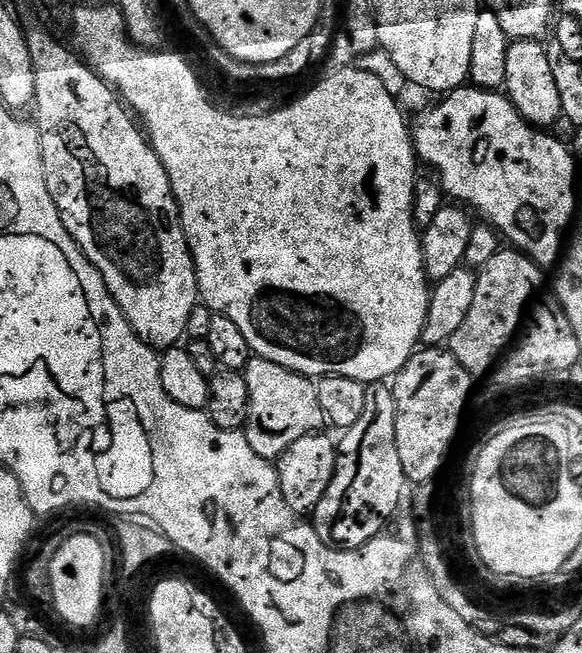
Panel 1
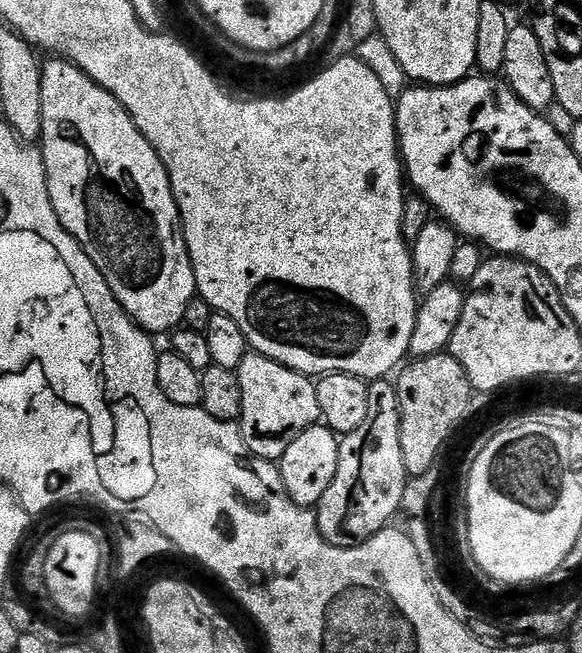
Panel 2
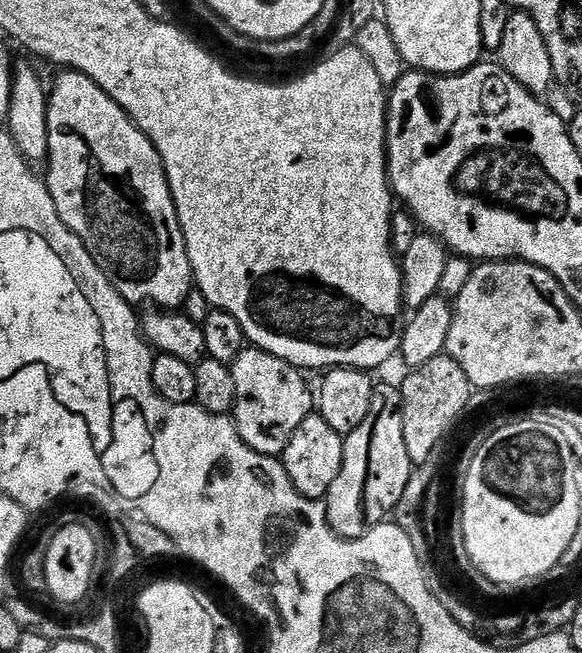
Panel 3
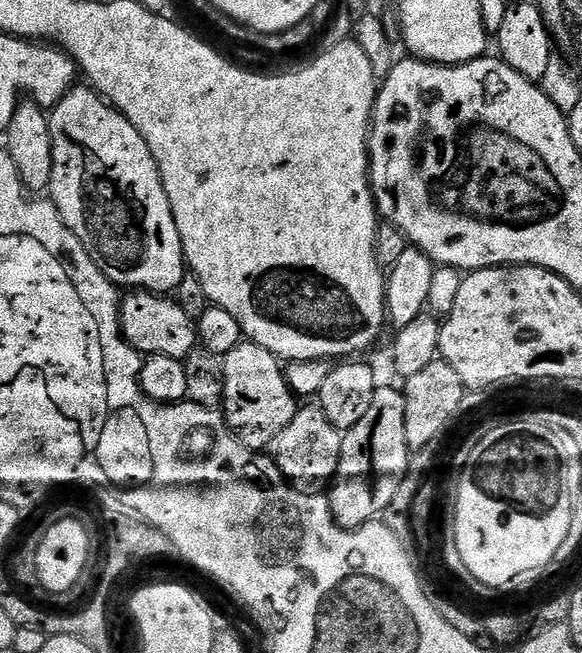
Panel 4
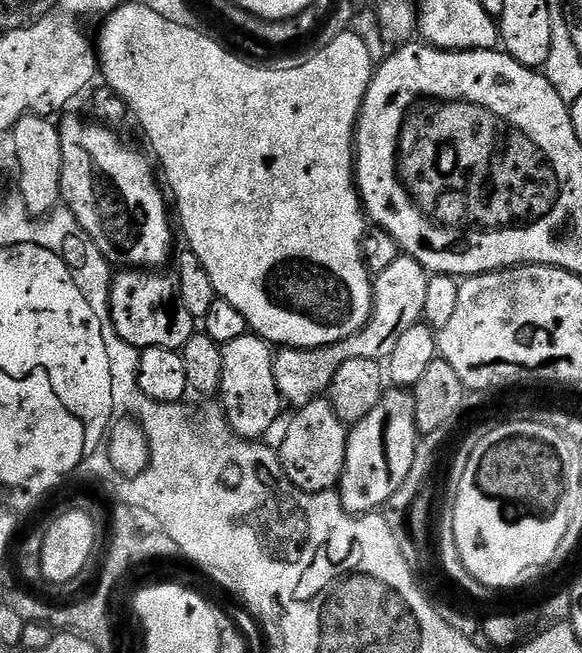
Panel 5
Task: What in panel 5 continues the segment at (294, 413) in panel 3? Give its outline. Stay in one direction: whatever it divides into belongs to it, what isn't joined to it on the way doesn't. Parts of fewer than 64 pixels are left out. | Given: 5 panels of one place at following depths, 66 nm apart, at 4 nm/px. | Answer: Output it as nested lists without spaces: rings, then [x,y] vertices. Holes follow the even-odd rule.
[[[255,334],[234,338],[234,342],[222,345],[222,386],[218,400],[224,403],[223,415],[241,440],[256,442],[264,438],[275,426],[280,411],[286,408],[286,401],[274,378],[273,345]]]

